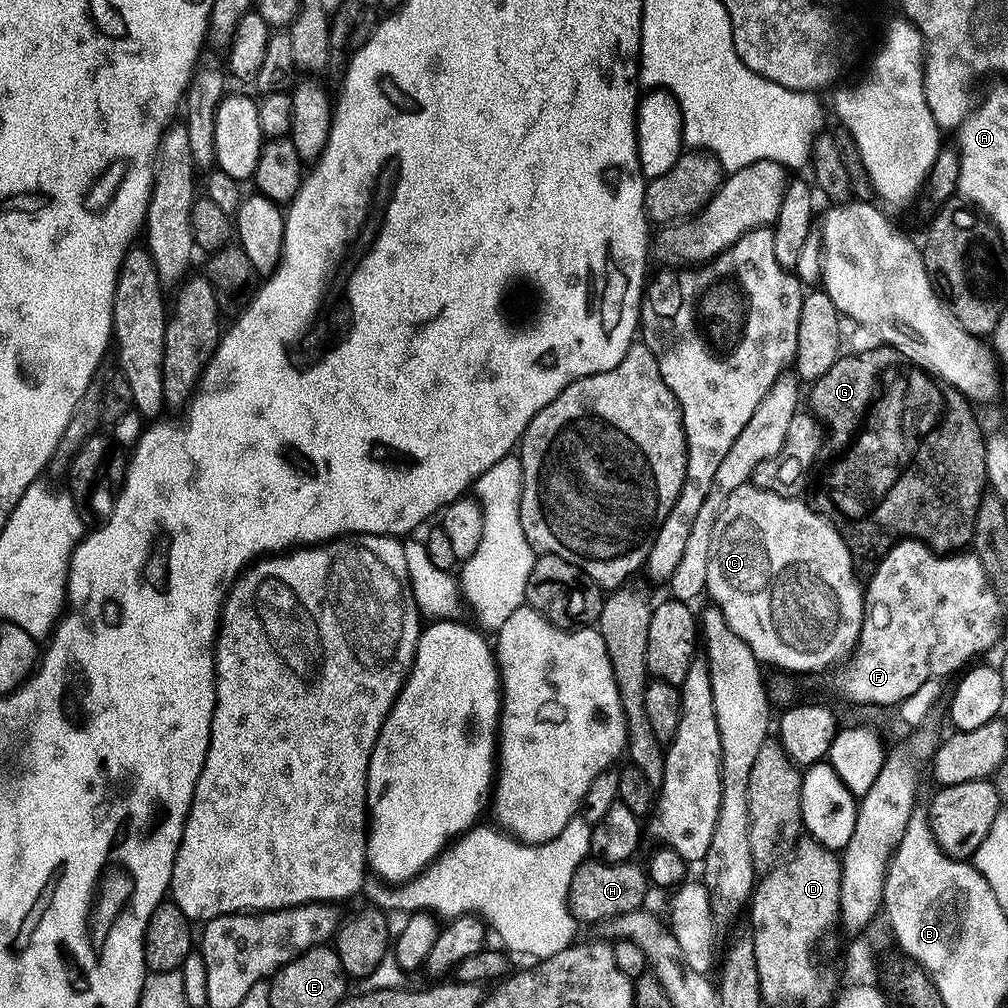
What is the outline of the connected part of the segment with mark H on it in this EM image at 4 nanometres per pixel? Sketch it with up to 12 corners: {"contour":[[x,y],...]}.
{"contour":[[588,858],[574,870],[569,913],[581,925],[645,907],[636,862]]}

